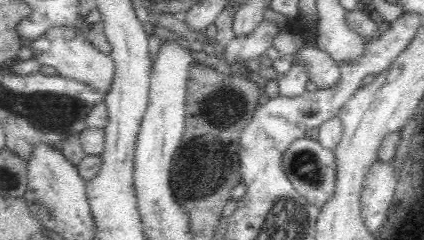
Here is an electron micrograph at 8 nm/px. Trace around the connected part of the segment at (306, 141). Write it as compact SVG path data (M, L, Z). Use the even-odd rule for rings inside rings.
M304 135L290 143L290 147L282 155L282 168L294 189L316 207L322 207L328 199L334 197L337 181L335 150L322 147L318 140Z

